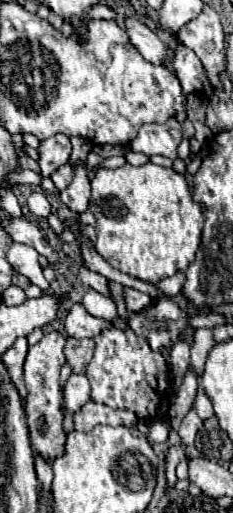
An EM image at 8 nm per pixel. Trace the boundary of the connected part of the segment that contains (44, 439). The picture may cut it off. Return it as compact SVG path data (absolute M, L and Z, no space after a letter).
M59 332L45 334L35 346L29 346L27 360L25 360L25 386L27 386L27 402L25 412L29 418L29 434L33 450L47 460L53 460L53 456L59 456L65 448L65 432L63 432L63 414L61 414L61 388L59 388L59 370L65 364L63 356L65 336Z

